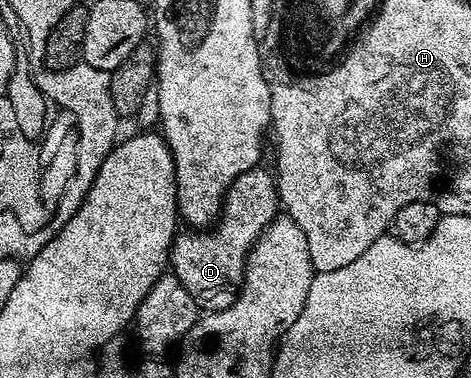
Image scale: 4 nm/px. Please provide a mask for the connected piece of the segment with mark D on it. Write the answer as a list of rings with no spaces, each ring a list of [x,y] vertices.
[[[264,167],[248,169],[232,181],[213,229],[182,229],[174,236],[169,270],[192,293],[199,308],[207,312],[228,309],[236,301],[254,242],[266,232],[273,219],[279,218],[278,185],[275,176],[271,172],[269,175]]]

